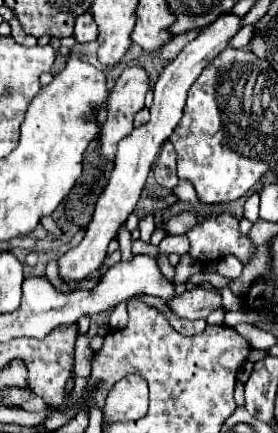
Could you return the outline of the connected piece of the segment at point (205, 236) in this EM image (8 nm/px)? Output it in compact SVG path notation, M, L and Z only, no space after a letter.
M232 214L210 216L188 230L186 236L190 240L190 256L202 264L220 260L226 254L234 254L242 262L248 262L254 252L254 244L248 236L240 234L238 220Z

